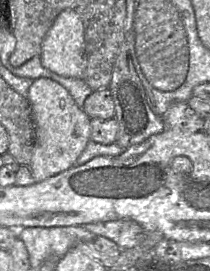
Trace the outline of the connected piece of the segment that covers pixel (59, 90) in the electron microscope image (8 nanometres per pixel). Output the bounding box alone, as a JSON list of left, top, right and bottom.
[27,78,91,182]

